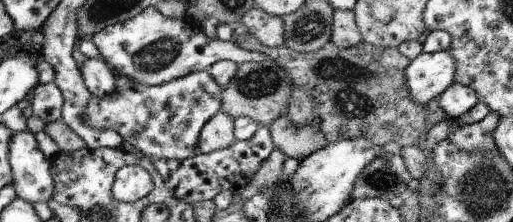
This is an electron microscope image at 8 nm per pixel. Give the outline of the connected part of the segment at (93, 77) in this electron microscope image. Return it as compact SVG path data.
M100 56L88 58L78 65L85 86L92 96L103 98L115 90L117 86L115 72Z

